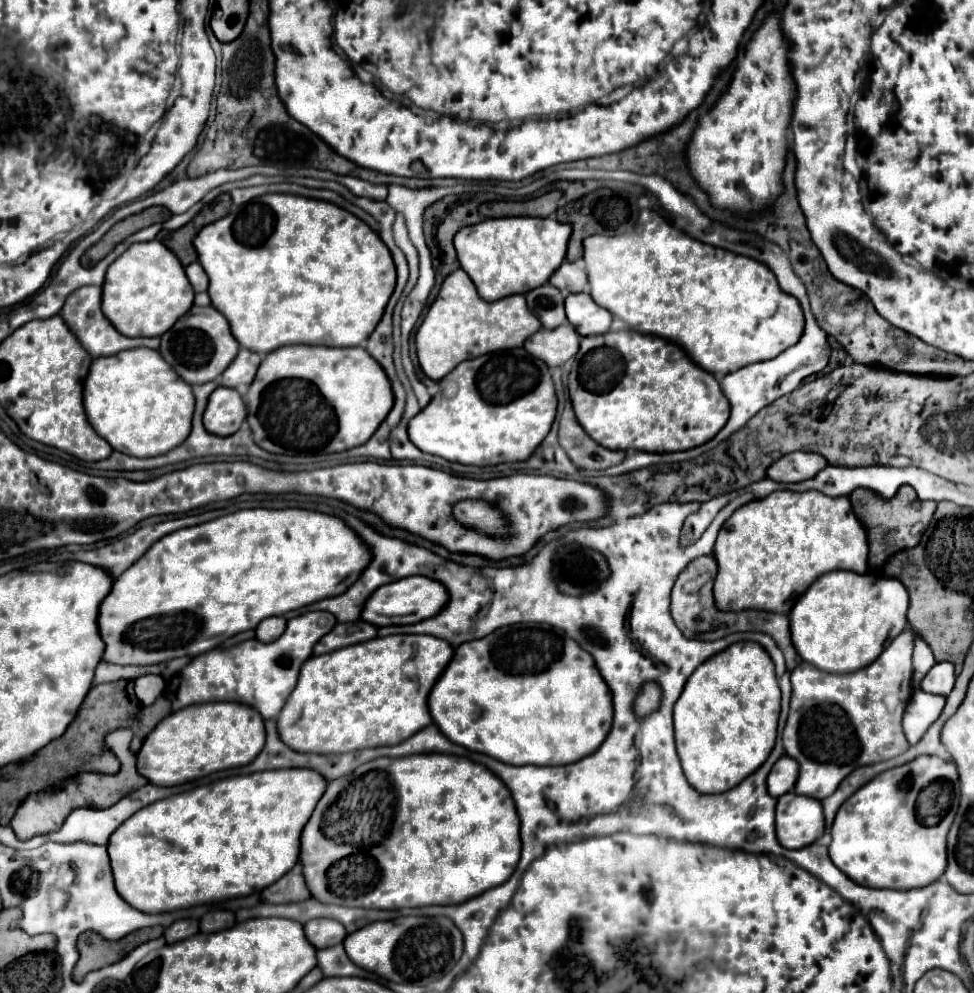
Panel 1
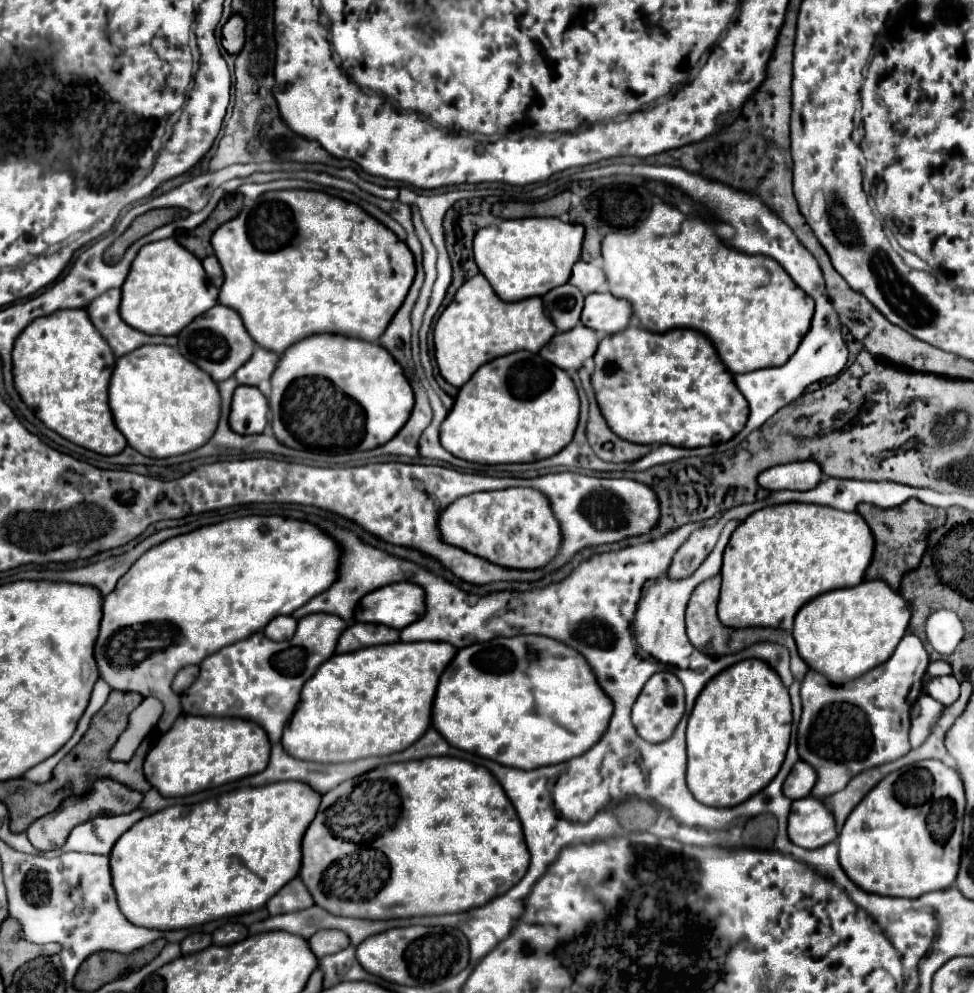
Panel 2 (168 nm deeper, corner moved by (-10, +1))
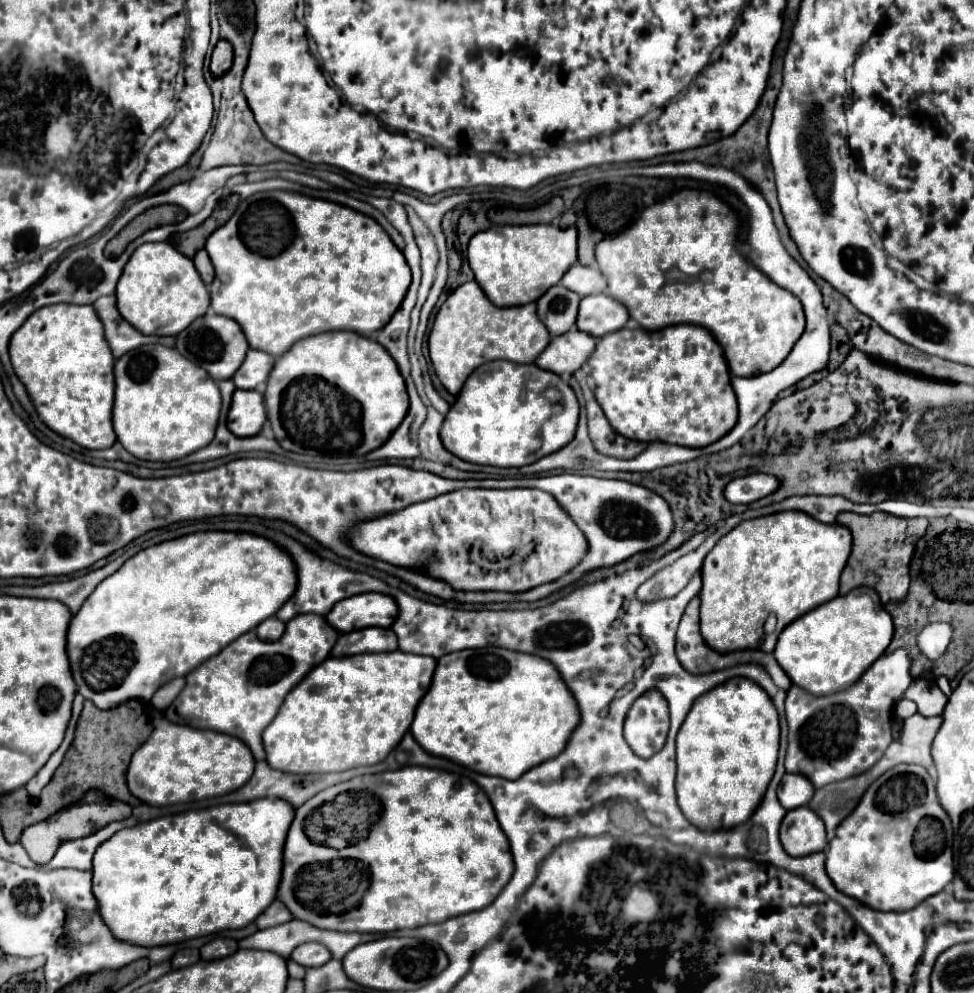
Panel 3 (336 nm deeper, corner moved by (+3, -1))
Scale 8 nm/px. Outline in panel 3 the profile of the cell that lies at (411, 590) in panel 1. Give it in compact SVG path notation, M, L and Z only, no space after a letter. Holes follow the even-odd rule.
M365 592L345 598L333 606L327 620L337 632L351 632L353 628L381 626L391 628L397 618L397 602L381 592Z

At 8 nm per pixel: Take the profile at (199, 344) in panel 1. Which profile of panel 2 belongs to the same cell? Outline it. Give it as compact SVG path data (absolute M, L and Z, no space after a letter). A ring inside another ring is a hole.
M218 304L218 306L210 308L206 314L192 320L178 334L178 350L186 360L200 366L216 382L222 382L222 380L234 376L234 370L238 370L238 366L246 364L250 360L250 354L254 352L254 340L248 336L240 314L228 306Z

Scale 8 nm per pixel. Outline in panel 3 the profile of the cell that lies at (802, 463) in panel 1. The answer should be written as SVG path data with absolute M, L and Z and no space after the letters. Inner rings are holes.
M747 474L735 478L725 488L725 498L731 504L751 504L773 494L779 488L781 480L771 474Z

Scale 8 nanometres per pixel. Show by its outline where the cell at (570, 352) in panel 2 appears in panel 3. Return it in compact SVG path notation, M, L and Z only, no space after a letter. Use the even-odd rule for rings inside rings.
M573 328L553 338L549 346L537 356L535 364L555 374L573 374L587 362L593 348L595 348L595 338Z

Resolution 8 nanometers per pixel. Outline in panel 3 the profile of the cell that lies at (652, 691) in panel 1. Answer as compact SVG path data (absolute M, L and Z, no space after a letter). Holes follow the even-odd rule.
M651 688L643 692L627 712L623 736L641 758L651 758L665 744L669 730L669 704L665 696Z

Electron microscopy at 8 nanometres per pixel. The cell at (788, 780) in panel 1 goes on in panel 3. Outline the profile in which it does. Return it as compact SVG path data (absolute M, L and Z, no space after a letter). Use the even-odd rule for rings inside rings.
M785 774L779 788L777 788L777 798L785 810L805 806L811 796L813 796L813 784L801 774Z

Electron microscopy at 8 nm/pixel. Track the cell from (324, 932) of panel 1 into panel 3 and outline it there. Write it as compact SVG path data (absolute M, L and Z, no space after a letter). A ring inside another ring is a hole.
M305 942L305 944L301 944L293 950L291 958L295 962L299 962L301 966L305 966L305 968L323 966L325 962L331 960L331 952L327 950L327 946L323 946L319 942Z

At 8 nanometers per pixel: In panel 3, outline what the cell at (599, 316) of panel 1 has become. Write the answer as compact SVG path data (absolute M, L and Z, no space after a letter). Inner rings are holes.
M607 294L581 298L581 308L577 314L577 328L581 332L599 338L623 328L627 320L627 308Z

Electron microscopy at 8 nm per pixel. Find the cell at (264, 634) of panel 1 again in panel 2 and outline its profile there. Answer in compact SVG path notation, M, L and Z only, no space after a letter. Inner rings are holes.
M278 616L264 628L264 634L270 640L290 640L294 636L296 624L298 622L292 616Z

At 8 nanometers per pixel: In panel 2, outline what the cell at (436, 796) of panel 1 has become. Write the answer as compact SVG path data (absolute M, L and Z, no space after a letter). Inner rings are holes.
M422 758L400 764L386 764L358 778L346 780L334 790L322 796L316 818L310 822L304 840L302 840L302 868L300 878L306 882L314 904L326 908L330 914L348 916L348 918L366 918L366 920L390 920L390 918L410 918L410 916L438 916L438 914L454 914L466 912L490 902L498 894L510 890L510 886L518 884L528 870L528 848L522 838L522 826L518 822L516 810L506 798L498 780L482 766L470 764L458 758Z

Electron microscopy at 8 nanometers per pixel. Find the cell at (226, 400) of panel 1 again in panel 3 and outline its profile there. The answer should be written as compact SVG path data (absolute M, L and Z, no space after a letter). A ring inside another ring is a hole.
M235 390L227 416L227 428L235 436L255 436L265 422L263 396L255 390Z

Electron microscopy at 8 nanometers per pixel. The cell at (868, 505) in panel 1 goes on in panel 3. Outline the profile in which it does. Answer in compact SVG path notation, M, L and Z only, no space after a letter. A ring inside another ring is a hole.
M841 512L837 522L847 526L853 534L853 552L847 560L847 566L841 574L841 594L847 594L851 588L869 586L877 590L883 604L891 600L901 600L909 588L909 562L915 550L915 542L925 534L929 520L927 518L899 518L887 512L875 514L855 514Z

